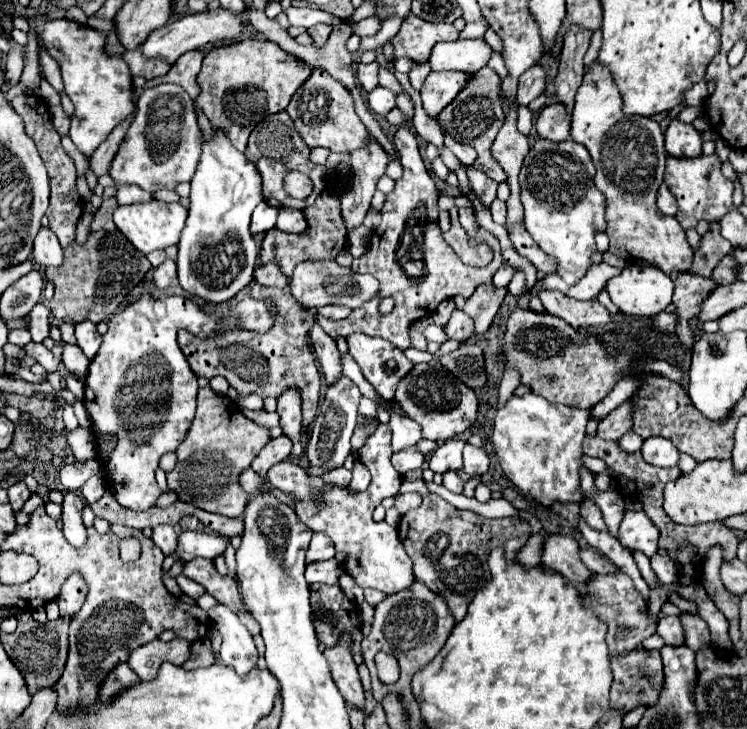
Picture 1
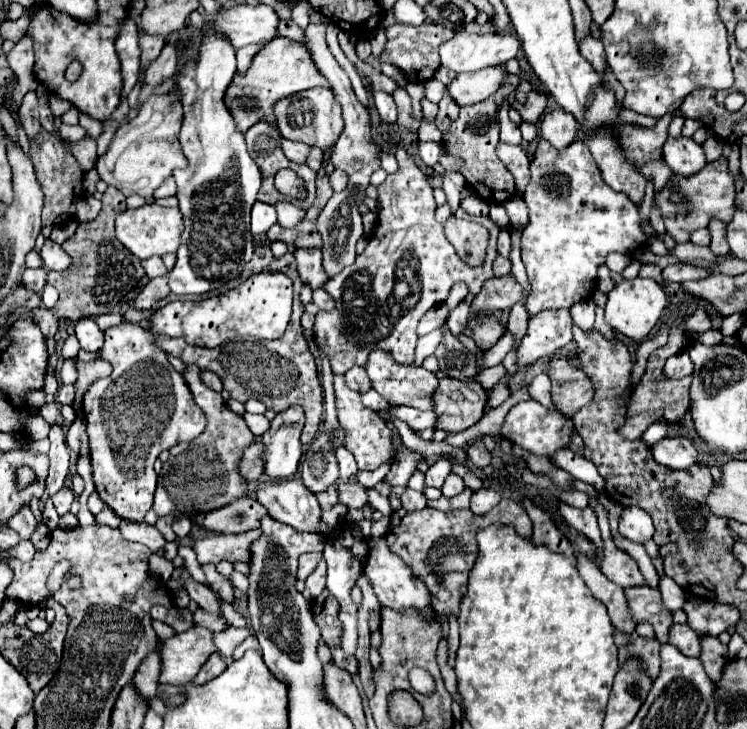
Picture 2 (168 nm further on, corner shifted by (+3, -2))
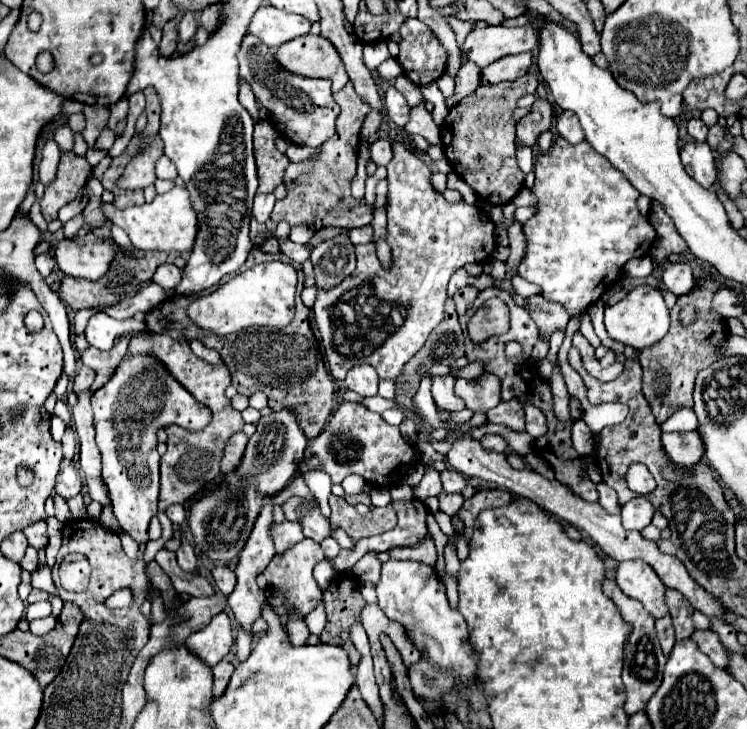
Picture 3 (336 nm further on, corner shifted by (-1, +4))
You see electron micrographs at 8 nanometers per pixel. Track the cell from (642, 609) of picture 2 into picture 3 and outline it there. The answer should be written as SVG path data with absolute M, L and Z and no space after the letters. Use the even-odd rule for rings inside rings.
M668 588L664 594L666 606L670 610L670 618L672 618L672 626L676 632L676 640L684 640L692 634L694 624L692 624L692 612L694 608L688 604L688 600L684 600L684 596L680 596L680 592Z

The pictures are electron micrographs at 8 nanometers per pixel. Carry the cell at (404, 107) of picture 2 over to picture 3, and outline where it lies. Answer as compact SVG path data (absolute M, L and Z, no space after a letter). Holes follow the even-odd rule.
M420 102L416 108L410 110L410 120L406 124L406 130L410 134L420 134L432 144L440 144L440 126L434 124L430 112L424 108L424 102Z

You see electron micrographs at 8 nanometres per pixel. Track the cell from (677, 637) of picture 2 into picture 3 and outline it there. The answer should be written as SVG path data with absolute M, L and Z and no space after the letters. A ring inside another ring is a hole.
M694 630L690 640L700 648L700 652L704 652L712 660L714 666L724 668L724 664L726 664L726 660L724 660L726 648L720 644L718 636L712 630Z

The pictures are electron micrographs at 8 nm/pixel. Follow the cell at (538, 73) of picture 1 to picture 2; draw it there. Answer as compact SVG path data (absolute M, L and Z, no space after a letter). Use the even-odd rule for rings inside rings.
M532 90L532 92L528 94L526 104L518 104L518 102L514 100L512 108L514 108L514 110L520 114L520 116L522 116L522 122L538 124L540 116L542 116L542 112L544 112L544 108L546 108L546 96L544 96L542 92Z

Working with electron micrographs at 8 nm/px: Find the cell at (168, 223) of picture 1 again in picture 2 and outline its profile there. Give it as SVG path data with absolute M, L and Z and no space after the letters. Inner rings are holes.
M144 204L136 210L124 210L116 218L116 238L140 260L150 256L164 256L176 252L180 246L180 234L184 230L184 220L178 208L164 208L158 204Z

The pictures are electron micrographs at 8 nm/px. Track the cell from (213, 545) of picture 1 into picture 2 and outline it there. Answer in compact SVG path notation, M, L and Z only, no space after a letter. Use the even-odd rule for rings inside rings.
M248 530L248 532L240 532L240 534L214 534L202 540L196 540L194 544L194 552L198 556L200 564L208 564L208 562L246 562L250 564L250 546L252 542L260 538L260 530Z

